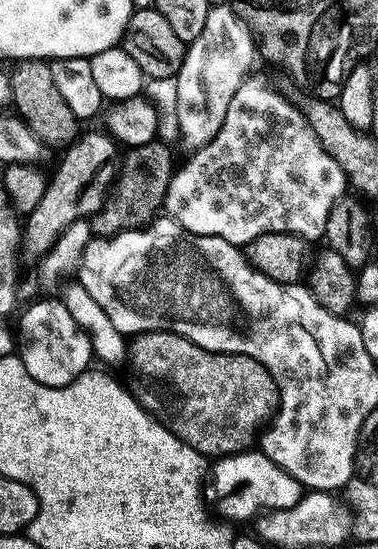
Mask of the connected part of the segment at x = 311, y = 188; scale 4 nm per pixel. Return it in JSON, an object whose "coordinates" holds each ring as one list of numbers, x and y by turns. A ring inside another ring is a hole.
{"coordinates":[[254,80,243,82,241,88,237,88,237,93,234,94,233,100,229,104,229,112,225,112,225,120,221,124,217,136,213,136,213,140,209,140,209,144,205,144,200,150,194,151,188,158,191,159,180,170,178,167,172,173,171,183,163,201,163,210,166,217,172,218,177,224,181,224,181,228,185,228,189,232,201,236,217,236,221,240,232,242,240,248,246,247,247,243,253,240,257,240,257,236,265,236,269,232,298,234,304,240,322,239,325,235,325,224,329,220,329,212,333,208,333,204,337,204,337,200,344,197,346,190,343,189,348,189,349,186,347,177,341,172,341,164,337,164,337,160,333,160,333,156,329,156,329,152,325,152,325,148,321,148,321,140,317,140,313,128,309,128,302,109,296,103,294,106,289,99,282,98,277,91,270,90,265,83,254,82]]}

